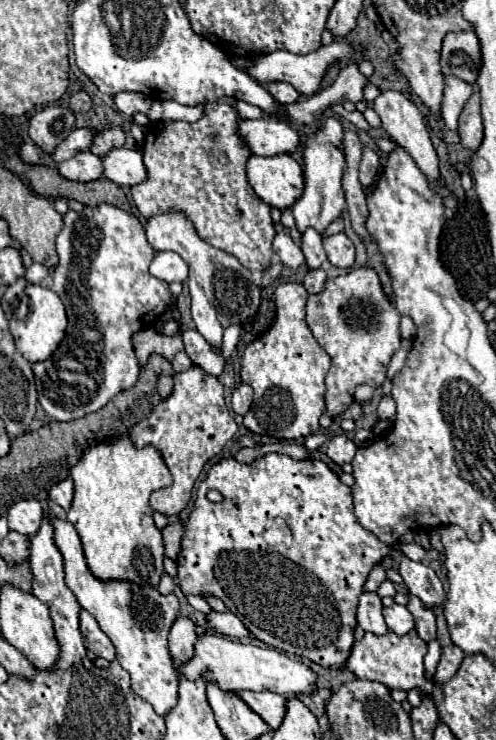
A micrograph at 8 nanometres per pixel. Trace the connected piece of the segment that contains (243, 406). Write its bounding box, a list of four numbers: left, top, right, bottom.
[231,383,253,415]

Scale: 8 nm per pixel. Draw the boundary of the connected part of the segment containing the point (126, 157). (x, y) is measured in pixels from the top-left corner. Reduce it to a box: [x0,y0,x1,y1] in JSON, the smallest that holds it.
[103,147,147,187]

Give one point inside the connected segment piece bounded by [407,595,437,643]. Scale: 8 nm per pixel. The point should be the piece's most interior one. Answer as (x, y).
(424, 620)

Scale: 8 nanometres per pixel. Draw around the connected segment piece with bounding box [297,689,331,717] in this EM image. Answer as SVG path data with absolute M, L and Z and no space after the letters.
M317 689L313 695L299 695L297 699L315 715L315 717L321 717L325 715L325 703L329 701L331 697L331 691L327 689Z

